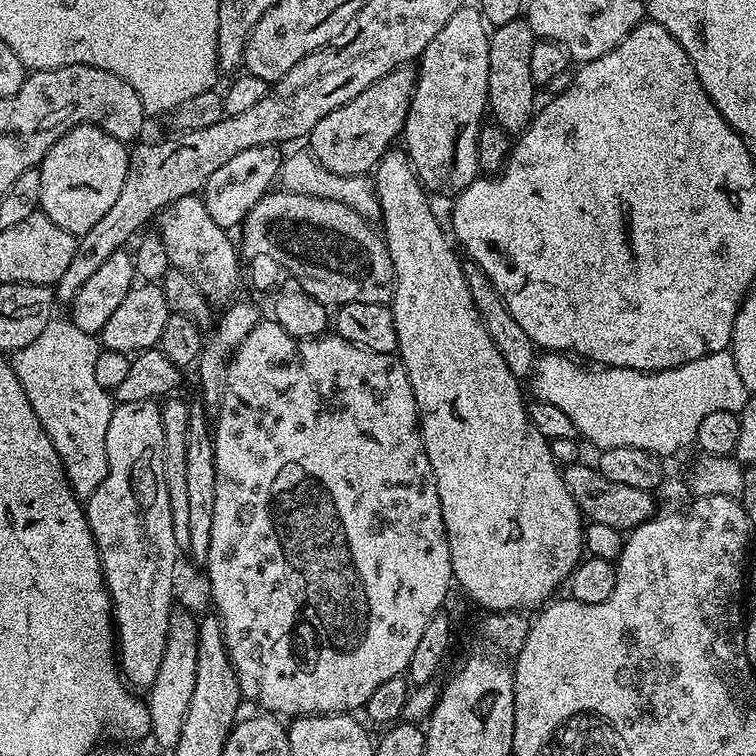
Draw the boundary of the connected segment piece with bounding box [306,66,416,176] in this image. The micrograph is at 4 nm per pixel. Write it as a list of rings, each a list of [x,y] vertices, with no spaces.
[[[396,68],[378,78],[378,82],[366,86],[358,98],[350,98],[346,106],[330,110],[330,114],[326,114],[326,118],[322,118],[322,122],[318,122],[318,126],[314,126],[314,130],[306,137],[313,158],[334,174],[368,176],[403,133],[415,89],[416,68]]]

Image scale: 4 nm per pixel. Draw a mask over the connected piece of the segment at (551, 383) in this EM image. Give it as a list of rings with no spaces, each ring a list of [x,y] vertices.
[[[728,350],[703,356],[677,368],[667,368],[664,372],[639,372],[629,368],[607,366],[597,367],[597,372],[591,372],[588,368],[579,368],[575,362],[577,363],[571,355],[545,351],[537,355],[530,383],[536,391],[535,399],[558,406],[558,410],[562,410],[562,414],[566,414],[566,418],[574,422],[577,433],[581,437],[585,436],[596,450],[614,446],[634,446],[638,450],[646,450],[661,458],[667,458],[671,452],[676,452],[695,441],[702,418],[714,414],[714,410],[739,414],[750,395],[738,374],[738,366],[734,366],[731,351]]]

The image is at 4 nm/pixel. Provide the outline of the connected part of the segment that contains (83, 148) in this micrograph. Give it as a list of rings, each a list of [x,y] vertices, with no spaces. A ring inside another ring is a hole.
[[[93,124],[74,126],[66,134],[62,134],[62,138],[54,142],[54,146],[50,146],[43,162],[38,165],[42,178],[39,211],[46,213],[50,222],[58,222],[62,230],[71,232],[77,238],[83,236],[90,230],[90,226],[94,226],[94,222],[102,219],[102,214],[106,214],[106,210],[110,210],[110,206],[114,206],[115,200],[118,199],[122,182],[126,182],[129,155],[125,141],[106,134],[106,130]]]

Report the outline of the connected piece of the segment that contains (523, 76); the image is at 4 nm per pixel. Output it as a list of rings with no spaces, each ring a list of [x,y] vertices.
[[[527,19],[506,22],[506,26],[492,28],[488,37],[490,62],[488,63],[488,106],[491,119],[509,134],[528,129],[528,123],[537,111],[538,85],[530,78],[530,54],[538,37],[532,32]]]

